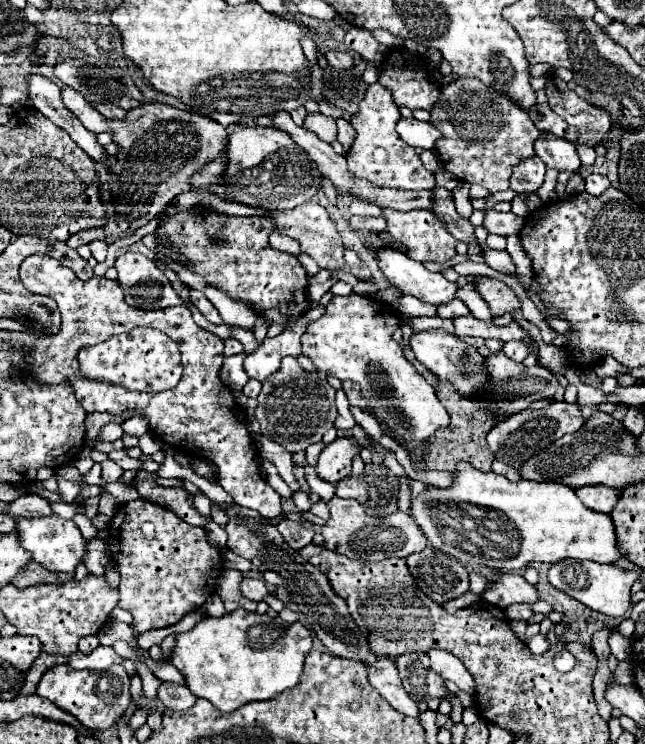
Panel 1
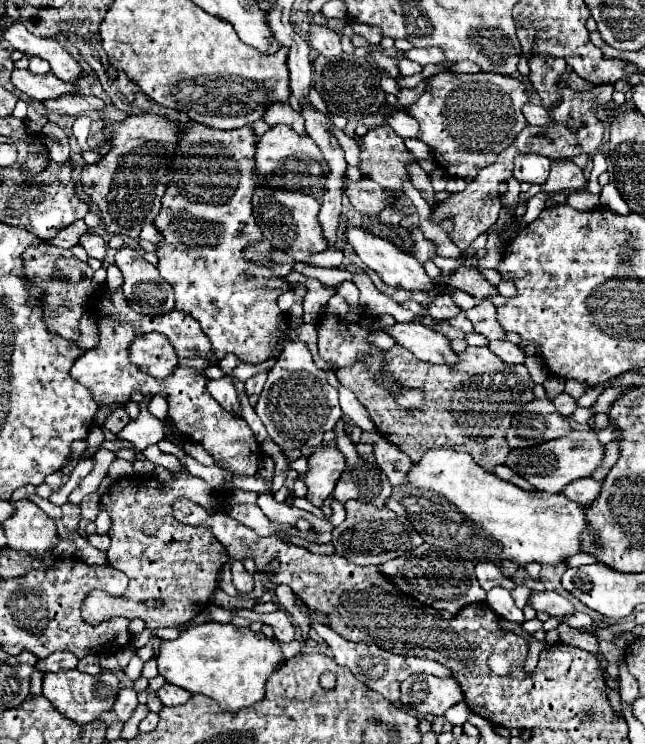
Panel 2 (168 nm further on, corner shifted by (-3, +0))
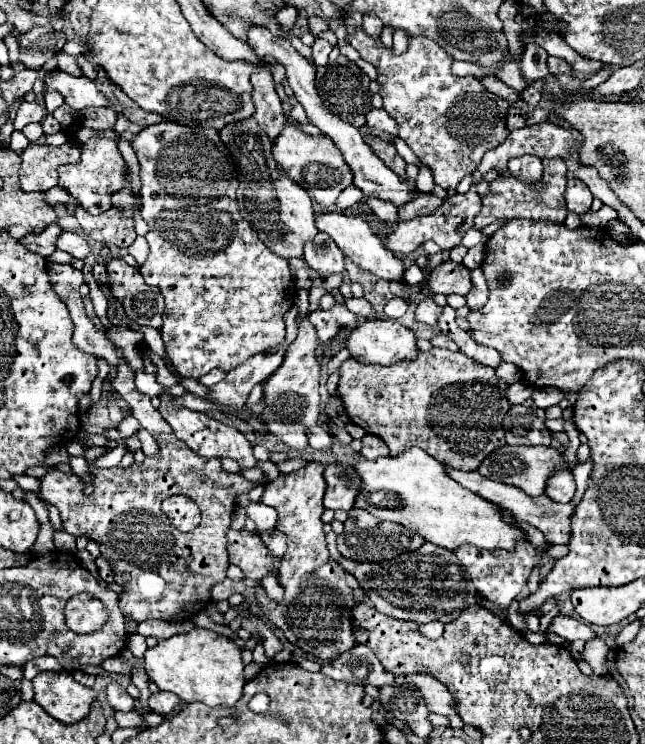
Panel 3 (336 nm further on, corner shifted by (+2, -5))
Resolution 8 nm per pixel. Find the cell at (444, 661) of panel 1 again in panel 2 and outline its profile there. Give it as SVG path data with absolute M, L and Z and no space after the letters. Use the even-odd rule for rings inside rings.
M297 597L297 607L305 613L305 617L309 619L311 627L317 631L319 637L325 639L325 643L331 647L333 651L333 659L347 667L361 683L365 683L367 687L379 691L387 701L397 701L399 699L399 685L403 679L407 679L411 673L426 673L439 678L451 677L451 671L439 663L435 663L433 660L429 659L419 659L419 657L411 657L411 655L395 655L395 653L389 653L385 649L379 649L377 645L365 645L365 643L351 643L343 637L339 637L333 629L329 629L327 625L319 625L319 623L313 623L309 613L307 613L307 607L303 605L301 597Z

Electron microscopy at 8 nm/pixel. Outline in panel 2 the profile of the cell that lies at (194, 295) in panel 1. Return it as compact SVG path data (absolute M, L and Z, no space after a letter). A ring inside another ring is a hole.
M193 121L179 125L181 137L177 141L175 157L181 157L181 165L173 165L167 175L167 189L161 199L161 211L153 225L157 227L161 239L157 241L157 269L161 277L171 283L175 291L175 309L191 315L211 341L211 361L217 363L225 355L235 353L243 363L259 365L271 357L279 357L279 343L289 337L289 319L279 309L277 299L281 293L289 291L285 277L293 271L295 259L287 253L273 249L271 265L261 265L243 257L243 251L263 239L263 233L255 225L251 211L251 195L255 189L253 171L255 157L253 145L255 135L251 127L219 131Z

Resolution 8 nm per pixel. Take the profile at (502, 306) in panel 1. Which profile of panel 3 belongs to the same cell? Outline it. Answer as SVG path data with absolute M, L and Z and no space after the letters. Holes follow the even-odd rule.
M444 262L430 272L428 290L432 294L444 294L444 296L448 296L448 294L466 296L472 290L470 270L464 264Z

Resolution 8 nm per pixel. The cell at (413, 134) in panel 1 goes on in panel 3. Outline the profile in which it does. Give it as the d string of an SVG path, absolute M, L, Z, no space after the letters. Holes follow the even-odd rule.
M372 110L370 114L366 114L366 124L378 130L384 130L392 136L398 136L398 122L394 122L394 118L386 114L386 110Z

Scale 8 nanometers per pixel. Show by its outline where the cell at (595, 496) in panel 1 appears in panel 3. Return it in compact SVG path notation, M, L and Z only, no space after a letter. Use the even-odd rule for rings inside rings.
M558 470L550 480L548 480L548 488L546 488L546 496L550 496L554 502L562 502L568 504L574 498L576 492L576 484L574 484L574 476L568 470Z

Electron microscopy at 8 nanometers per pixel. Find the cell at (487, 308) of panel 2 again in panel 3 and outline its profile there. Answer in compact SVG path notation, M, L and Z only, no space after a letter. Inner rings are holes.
M474 268L474 270L472 270L472 284L474 284L474 288L472 288L470 294L466 296L466 302L468 302L470 312L480 310L480 308L486 304L486 298L488 298L486 280L484 280L484 274L482 274L480 268Z

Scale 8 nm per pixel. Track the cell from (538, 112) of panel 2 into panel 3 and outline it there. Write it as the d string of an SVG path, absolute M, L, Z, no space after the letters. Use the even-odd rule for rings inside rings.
M514 108L508 110L508 128L514 130L514 128L522 128L526 126L526 118L524 118L524 110L522 108Z

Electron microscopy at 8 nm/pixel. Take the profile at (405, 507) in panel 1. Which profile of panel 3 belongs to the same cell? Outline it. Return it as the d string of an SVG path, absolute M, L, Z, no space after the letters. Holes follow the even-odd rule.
M366 434L362 438L362 452L360 452L366 460L376 460L380 456L390 456L388 446L374 434Z

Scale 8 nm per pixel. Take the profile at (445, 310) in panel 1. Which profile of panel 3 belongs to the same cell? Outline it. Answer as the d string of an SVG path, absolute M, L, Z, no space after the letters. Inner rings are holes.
M430 298L422 300L422 302L418 304L418 308L416 308L416 320L418 320L418 322L424 322L424 324L434 326L440 316L442 316L442 306L434 304Z

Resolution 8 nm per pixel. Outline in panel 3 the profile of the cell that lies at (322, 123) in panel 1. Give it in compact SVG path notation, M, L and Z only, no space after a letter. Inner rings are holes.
M318 232L316 238L304 246L304 260L318 270L322 278L344 270L344 254L338 250L336 242L322 232Z

